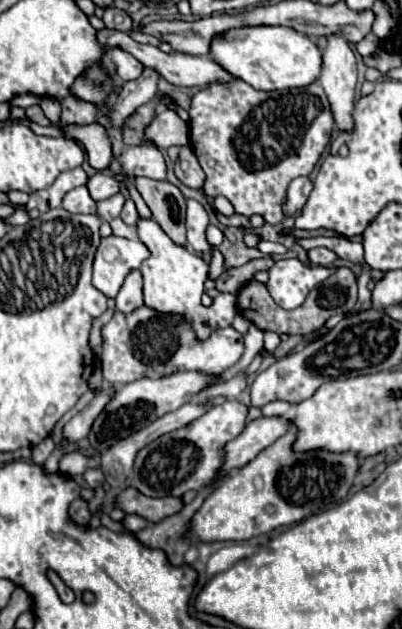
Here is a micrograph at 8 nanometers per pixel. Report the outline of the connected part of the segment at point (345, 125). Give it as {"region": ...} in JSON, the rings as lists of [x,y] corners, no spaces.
{"region":[[[343,34],[327,36],[321,64],[321,86],[327,92],[335,126],[339,130],[353,128],[353,94],[357,84],[357,60],[347,38]]]}

